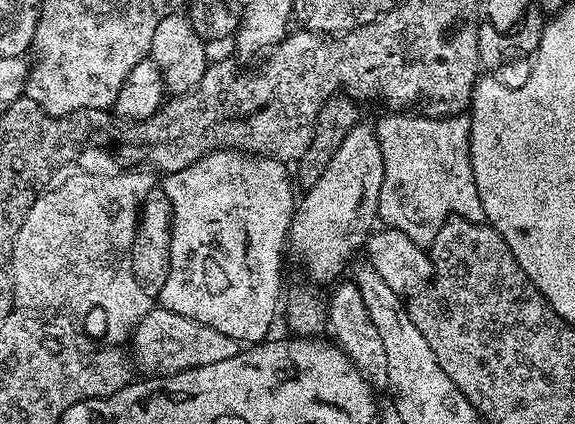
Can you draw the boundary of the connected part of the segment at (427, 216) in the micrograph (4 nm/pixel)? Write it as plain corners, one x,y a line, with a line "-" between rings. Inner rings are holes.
389,114
376,121
379,150
383,150
383,190
379,190
377,214
382,225
407,234
417,244
428,246
450,216
461,216
476,224
485,220
479,190
475,190
475,174
469,157
471,122
468,115
418,116
416,114

